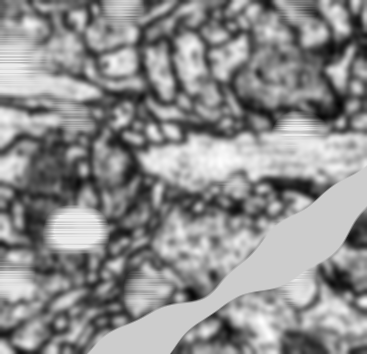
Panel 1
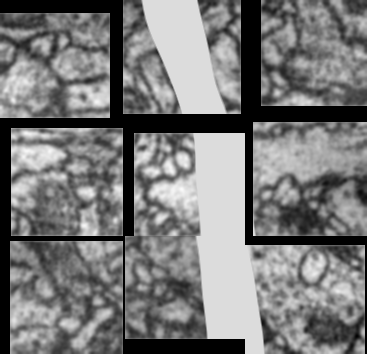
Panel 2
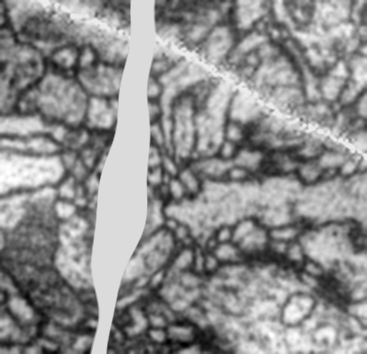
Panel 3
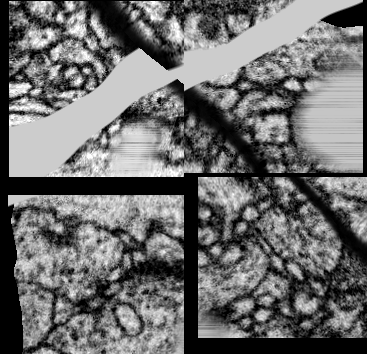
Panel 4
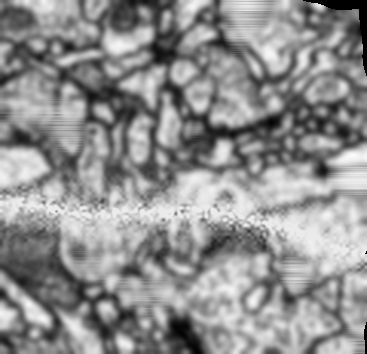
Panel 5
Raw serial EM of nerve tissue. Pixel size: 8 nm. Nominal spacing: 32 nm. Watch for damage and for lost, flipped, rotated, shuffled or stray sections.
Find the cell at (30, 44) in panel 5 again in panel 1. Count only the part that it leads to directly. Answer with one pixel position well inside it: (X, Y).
(79, 19)

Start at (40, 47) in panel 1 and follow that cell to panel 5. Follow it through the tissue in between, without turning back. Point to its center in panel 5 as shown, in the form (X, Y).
(27, 99)

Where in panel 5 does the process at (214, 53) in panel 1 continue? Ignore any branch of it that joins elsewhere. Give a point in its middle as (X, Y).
(198, 94)

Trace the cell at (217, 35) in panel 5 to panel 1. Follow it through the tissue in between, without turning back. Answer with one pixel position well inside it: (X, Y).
(232, 9)

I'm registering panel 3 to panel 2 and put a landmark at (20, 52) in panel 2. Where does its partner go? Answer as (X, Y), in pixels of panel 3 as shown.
(47, 64)

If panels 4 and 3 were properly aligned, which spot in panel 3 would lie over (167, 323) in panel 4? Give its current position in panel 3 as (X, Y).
(255, 312)

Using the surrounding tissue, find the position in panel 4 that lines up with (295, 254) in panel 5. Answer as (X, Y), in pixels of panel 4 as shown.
(97, 278)

